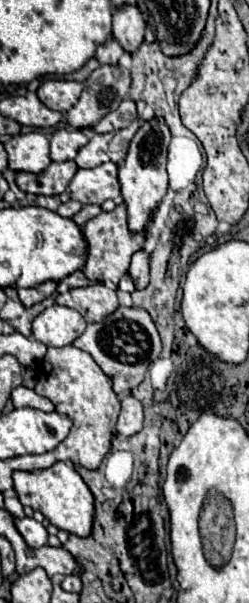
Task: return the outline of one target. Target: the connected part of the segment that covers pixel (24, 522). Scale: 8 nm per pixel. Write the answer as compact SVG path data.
M32 517L16 519L16 525L18 525L18 531L22 533L22 537L26 539L26 543L30 547L42 547L48 543L48 531L36 519L32 519Z

